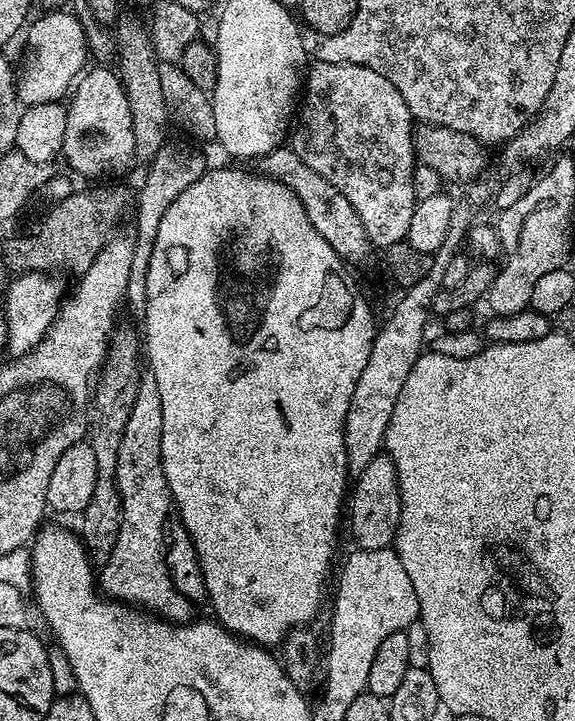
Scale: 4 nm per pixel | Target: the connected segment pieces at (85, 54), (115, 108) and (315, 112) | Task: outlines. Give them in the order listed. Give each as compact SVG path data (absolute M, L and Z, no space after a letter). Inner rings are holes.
M50 10L27 27L26 50L18 66L16 80L17 101L23 106L59 103L71 91L90 58L84 25L68 10Z
M96 66L94 70L89 69L78 81L73 89L71 95L71 102L67 105L67 120L66 120L66 131L65 137L63 138L63 150L61 152L63 160L65 159L69 166L82 176L88 176L94 178L96 176L104 176L106 174L118 174L126 169L128 169L131 164L135 163L136 151L134 150L134 128L133 122L131 121L130 115L130 104L126 99L125 88L120 81L119 75L112 69L112 71L106 69L106 66Z
M313 63L307 69L302 84L302 103L290 136L290 147L298 154L298 158L302 158L302 162L306 162L306 166L310 166L310 170L318 170L326 182L338 186L338 190L346 194L350 206L354 206L354 210L358 210L358 218L362 218L364 235L377 249L383 250L391 244L401 243L407 237L410 217L416 209L417 197L412 185L412 171L418 161L413 131L412 111L390 78L382 78L378 70L357 64Z

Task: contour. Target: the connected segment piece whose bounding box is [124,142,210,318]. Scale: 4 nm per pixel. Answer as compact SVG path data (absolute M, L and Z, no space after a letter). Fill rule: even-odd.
M169 142L154 154L152 160L147 161L148 173L144 176L144 185L140 193L134 196L134 212L136 208L136 232L134 231L134 259L130 261L130 282L126 282L126 308L136 315L143 317L148 303L146 302L146 274L150 274L150 254L154 252L154 238L158 236L158 222L162 222L162 214L170 208L170 202L186 190L186 186L194 186L198 178L202 178L209 171L210 164L204 161L204 156L196 148L188 144Z

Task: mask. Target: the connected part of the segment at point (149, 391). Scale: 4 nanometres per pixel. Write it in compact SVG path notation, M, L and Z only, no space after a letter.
M150 370L140 373L138 398L130 406L130 418L126 418L126 430L122 434L122 446L118 446L116 485L120 491L120 533L118 542L110 554L110 562L103 565L98 584L105 597L121 604L139 606L169 622L188 622L193 619L195 608L205 607L206 593L200 560L192 544L190 534L180 520L176 503L172 500L170 486L162 466L162 398L158 395L158 382Z

